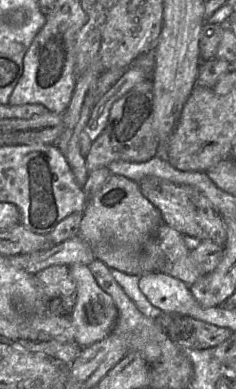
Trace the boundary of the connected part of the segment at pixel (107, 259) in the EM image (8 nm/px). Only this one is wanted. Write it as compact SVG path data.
M112 174L107 182L104 184L104 186L90 199L87 199L85 207L82 211L82 221L80 225L80 231L79 235L82 237L87 243L90 244L90 246L93 249L94 255L96 260L102 261L106 266L108 266L110 269L116 269L123 273L129 274L129 275L135 275L135 276L142 276L147 273L159 273L155 271L150 272L144 272L143 268L140 266L140 262L138 260L138 250L137 246L139 246L145 239L147 239L149 236L151 236L156 229L164 223L162 215L160 211L142 194L139 184L131 179L128 179L125 176L122 175L114 175Z

